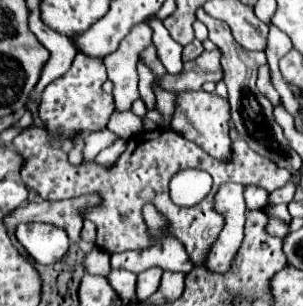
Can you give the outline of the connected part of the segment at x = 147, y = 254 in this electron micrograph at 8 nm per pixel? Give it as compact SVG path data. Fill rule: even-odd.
M144 205L144 221L148 225L148 235L152 245L140 251L124 251L112 255L112 269L128 269L132 273L142 273L150 267L160 267L164 271L188 273L192 263L184 245L172 237L168 229L168 219L156 211L154 205Z

